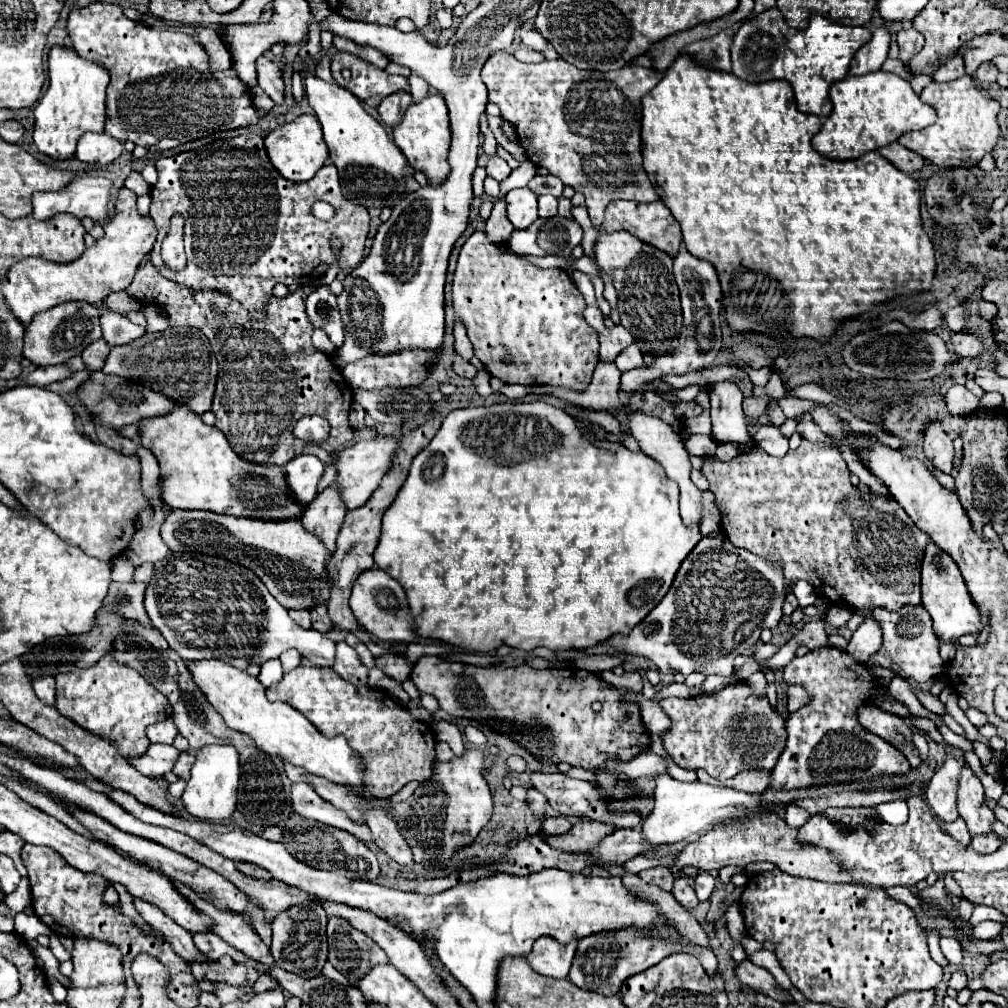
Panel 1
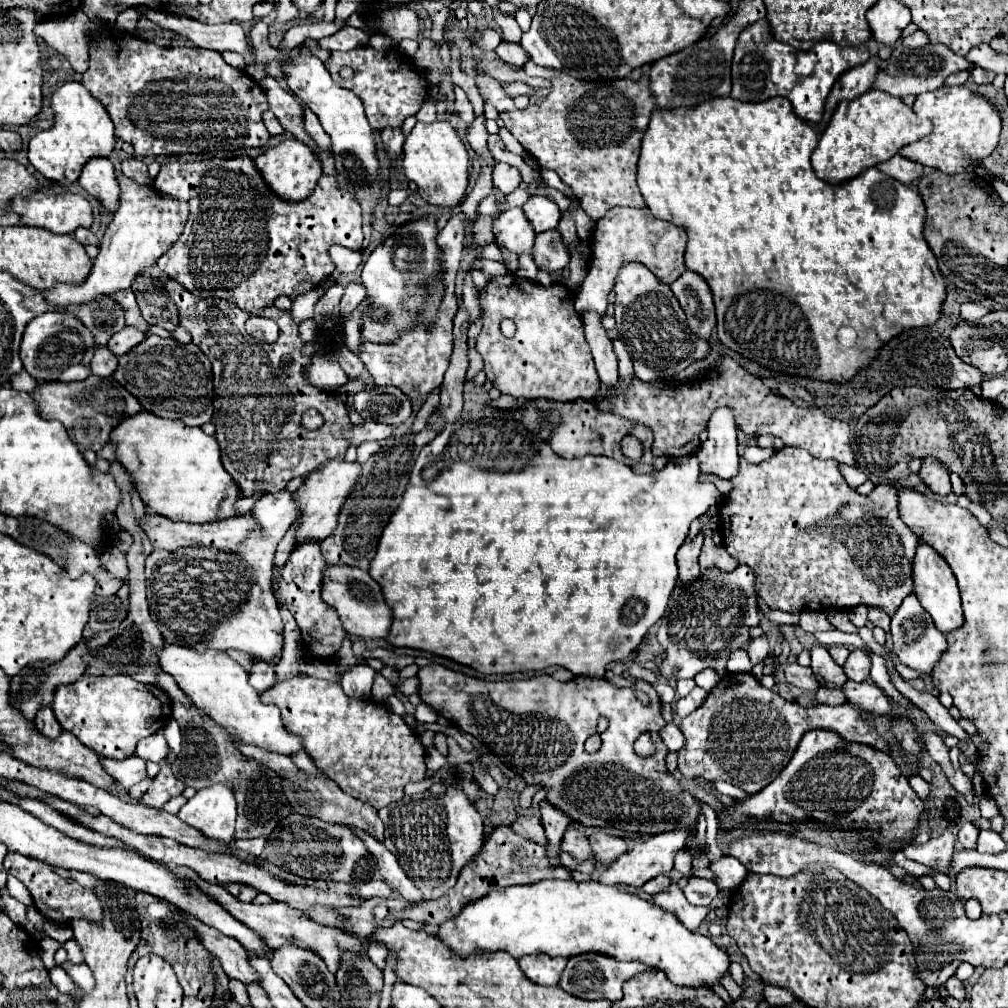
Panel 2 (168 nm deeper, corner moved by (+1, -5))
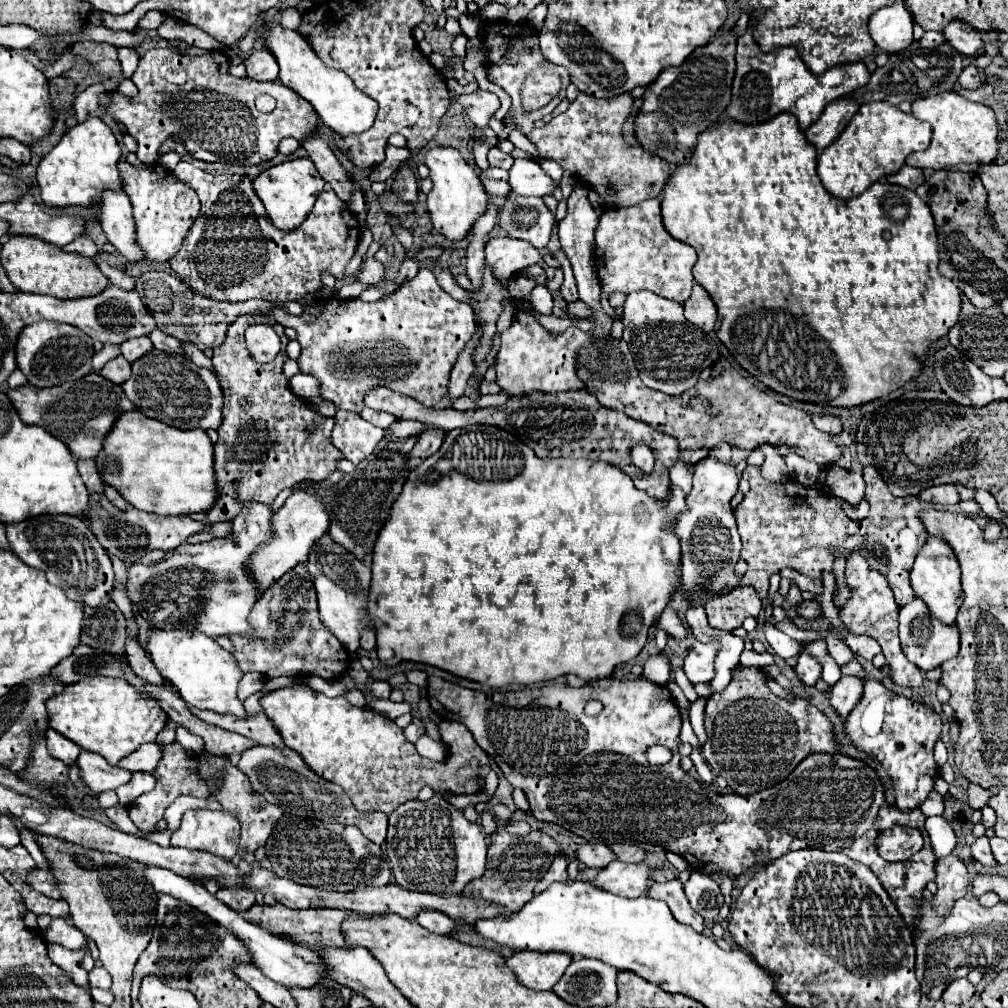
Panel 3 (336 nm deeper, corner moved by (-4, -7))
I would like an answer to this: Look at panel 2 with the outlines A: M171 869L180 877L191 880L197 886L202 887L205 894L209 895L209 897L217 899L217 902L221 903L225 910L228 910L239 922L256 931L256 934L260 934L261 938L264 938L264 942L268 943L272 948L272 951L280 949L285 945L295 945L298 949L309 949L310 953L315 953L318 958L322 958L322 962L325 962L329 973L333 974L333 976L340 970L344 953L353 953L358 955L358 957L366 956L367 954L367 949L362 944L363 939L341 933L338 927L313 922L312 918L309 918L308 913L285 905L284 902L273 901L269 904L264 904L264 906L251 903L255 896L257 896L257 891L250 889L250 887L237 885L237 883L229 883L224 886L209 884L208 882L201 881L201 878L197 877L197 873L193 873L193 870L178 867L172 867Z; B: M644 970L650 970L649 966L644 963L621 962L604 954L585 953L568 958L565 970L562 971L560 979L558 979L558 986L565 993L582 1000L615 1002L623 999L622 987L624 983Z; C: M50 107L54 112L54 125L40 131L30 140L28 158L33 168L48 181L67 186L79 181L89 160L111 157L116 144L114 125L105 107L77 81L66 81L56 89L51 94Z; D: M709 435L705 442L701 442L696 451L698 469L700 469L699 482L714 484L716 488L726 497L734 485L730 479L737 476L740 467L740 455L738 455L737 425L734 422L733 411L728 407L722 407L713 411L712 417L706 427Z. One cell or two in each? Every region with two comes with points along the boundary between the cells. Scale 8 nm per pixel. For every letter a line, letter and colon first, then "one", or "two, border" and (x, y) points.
A: two, border (223, 886), (238, 900), (250, 903)
B: one
C: one
D: two, border (700, 474), (716, 475), (729, 480)

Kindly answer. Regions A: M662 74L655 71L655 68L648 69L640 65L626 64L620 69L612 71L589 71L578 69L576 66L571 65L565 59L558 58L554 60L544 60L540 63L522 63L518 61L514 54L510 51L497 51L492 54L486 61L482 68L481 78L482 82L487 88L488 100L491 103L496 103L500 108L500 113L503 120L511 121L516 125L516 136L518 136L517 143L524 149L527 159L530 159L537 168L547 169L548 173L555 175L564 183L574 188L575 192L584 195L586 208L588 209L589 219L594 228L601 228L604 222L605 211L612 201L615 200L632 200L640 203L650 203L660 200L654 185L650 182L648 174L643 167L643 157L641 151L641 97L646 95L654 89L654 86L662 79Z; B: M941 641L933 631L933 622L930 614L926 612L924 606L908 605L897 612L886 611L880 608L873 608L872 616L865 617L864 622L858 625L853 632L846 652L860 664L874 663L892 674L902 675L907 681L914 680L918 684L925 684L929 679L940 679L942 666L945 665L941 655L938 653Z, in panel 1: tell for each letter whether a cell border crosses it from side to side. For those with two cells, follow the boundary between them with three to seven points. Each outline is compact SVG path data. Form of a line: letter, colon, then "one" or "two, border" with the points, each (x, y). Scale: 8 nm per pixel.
A: one
B: two, border (873, 615), (881, 629), (882, 639), (879, 648), (867, 661)

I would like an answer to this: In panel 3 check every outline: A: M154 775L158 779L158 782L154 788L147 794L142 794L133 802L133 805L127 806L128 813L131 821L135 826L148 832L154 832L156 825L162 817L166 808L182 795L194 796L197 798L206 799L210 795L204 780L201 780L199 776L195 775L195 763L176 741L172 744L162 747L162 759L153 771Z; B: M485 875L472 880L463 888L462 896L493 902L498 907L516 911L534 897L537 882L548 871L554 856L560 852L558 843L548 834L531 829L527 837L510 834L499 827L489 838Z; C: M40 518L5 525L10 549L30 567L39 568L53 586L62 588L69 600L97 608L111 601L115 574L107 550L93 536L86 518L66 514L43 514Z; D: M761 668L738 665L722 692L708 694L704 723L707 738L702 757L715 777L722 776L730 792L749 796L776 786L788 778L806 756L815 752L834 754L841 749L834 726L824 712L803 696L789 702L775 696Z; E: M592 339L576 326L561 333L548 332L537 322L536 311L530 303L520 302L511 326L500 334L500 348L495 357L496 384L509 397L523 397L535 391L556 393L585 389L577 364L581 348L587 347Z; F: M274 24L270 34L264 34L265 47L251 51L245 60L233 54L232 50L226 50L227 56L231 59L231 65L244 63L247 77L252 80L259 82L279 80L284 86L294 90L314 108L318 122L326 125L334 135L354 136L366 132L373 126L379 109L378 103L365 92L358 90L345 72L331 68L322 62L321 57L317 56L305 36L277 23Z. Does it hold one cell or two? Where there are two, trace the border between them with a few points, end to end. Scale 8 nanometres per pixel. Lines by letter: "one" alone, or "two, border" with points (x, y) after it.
A: one
B: one
C: one
D: one
E: one
F: two, border (264, 47), (272, 54), (277, 63), (278, 79)

